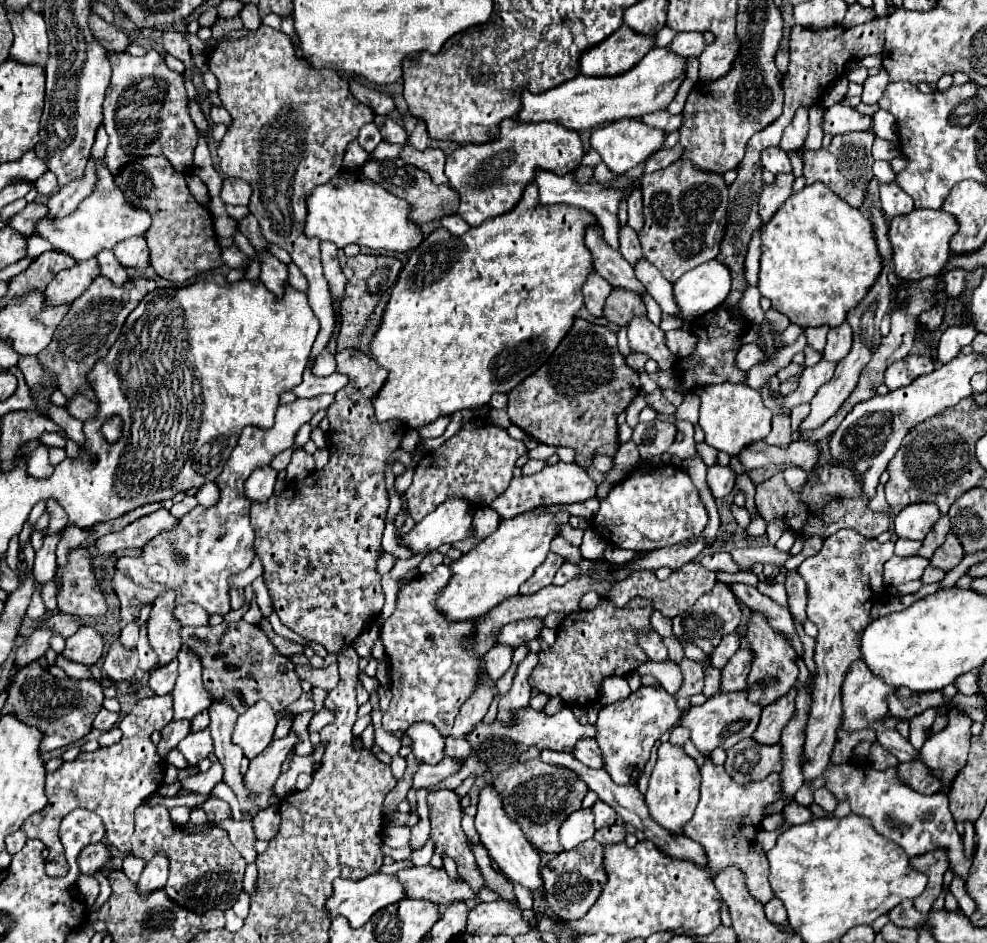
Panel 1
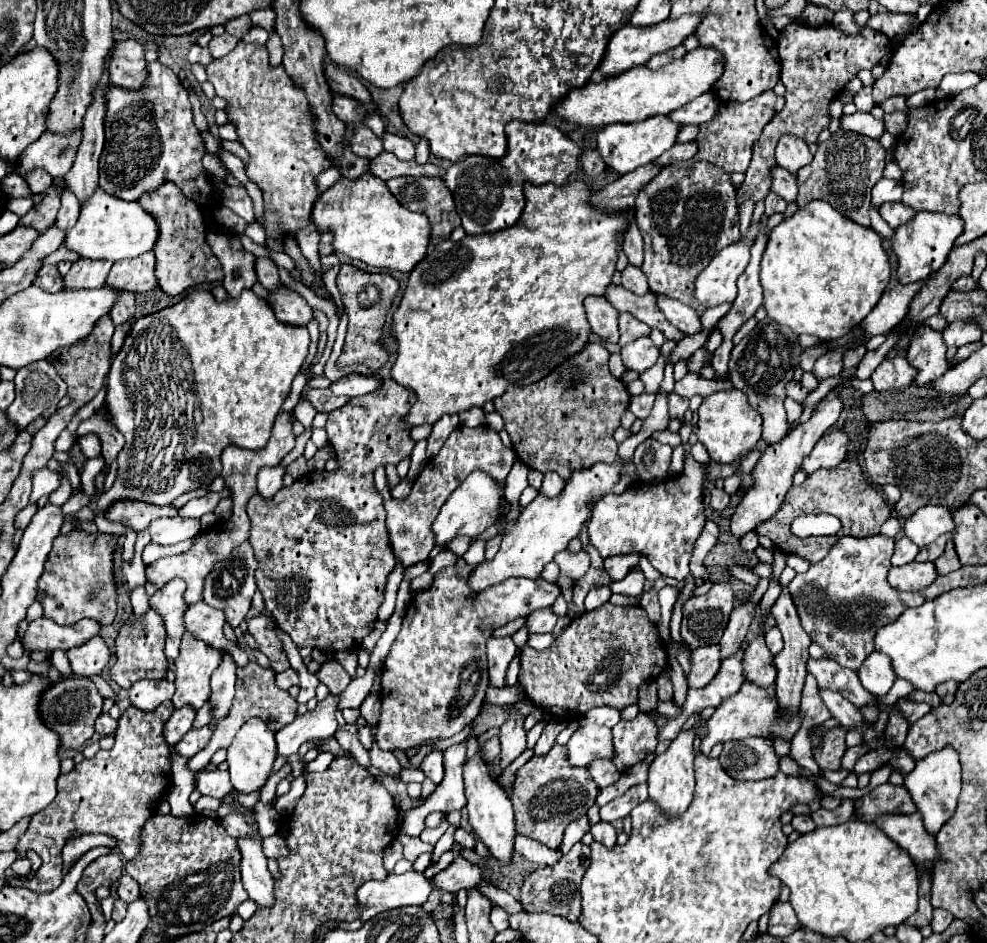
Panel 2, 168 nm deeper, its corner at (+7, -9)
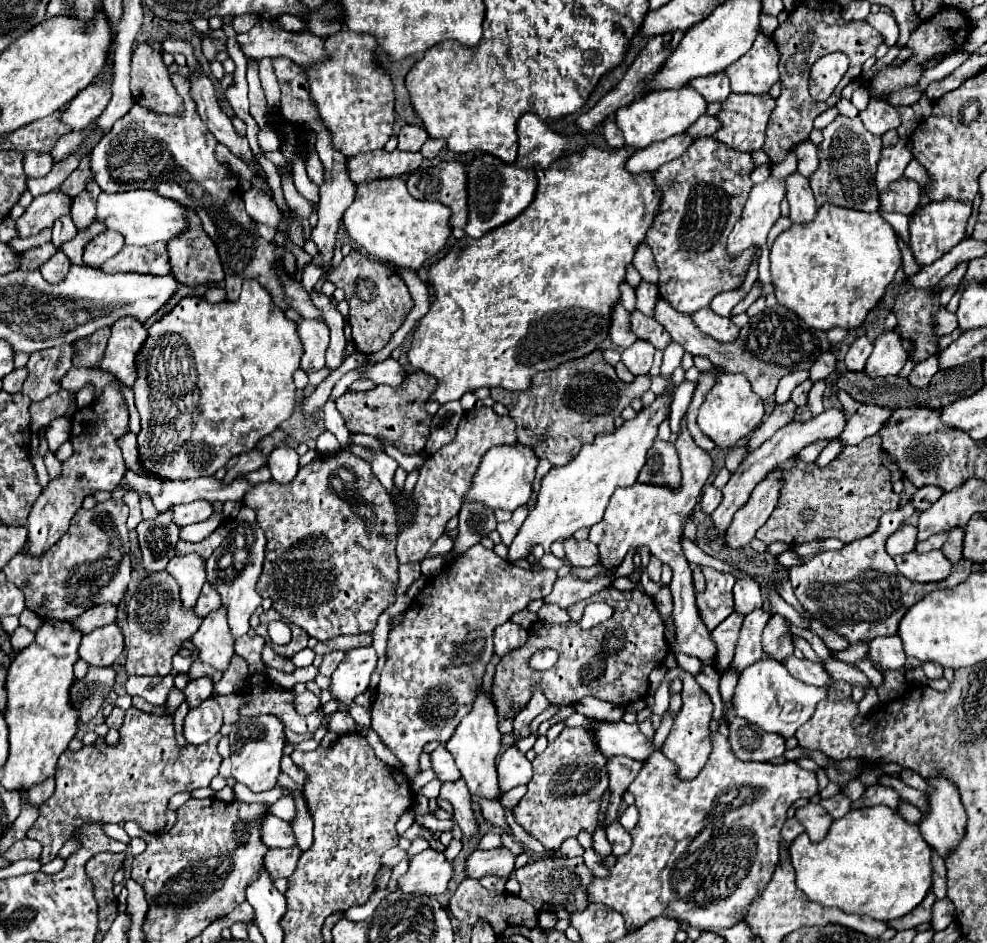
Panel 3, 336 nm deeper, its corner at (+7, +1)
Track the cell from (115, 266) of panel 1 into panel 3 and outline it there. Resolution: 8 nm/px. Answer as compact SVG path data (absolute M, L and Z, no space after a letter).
M121 317L111 327L111 337L99 369L113 373L123 385L131 387L135 373L135 355L147 339L147 329L135 317Z

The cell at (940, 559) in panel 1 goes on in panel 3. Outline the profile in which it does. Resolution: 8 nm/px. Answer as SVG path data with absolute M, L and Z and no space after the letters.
M953 529L949 533L949 539L947 543L943 545L943 555L951 561L951 563L957 563L961 561L961 551L963 551L963 529Z

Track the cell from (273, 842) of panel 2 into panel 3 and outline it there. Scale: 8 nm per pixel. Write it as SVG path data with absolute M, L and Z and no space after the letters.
M293 845L291 849L269 849L267 857L265 857L265 867L267 867L271 879L289 877L295 869L299 855L301 855L299 845Z

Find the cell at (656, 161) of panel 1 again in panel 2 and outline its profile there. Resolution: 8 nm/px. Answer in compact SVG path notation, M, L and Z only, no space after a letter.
M689 141L689 143L675 143L669 151L665 151L659 159L655 159L655 163L661 165L671 165L675 161L683 161L683 159L693 159L697 155L697 143Z

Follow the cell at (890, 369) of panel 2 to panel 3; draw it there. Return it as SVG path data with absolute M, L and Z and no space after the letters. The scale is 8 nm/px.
M887 331L875 339L873 353L865 365L865 373L869 377L897 375L907 363L907 359L909 355L901 345L901 337L895 331Z

